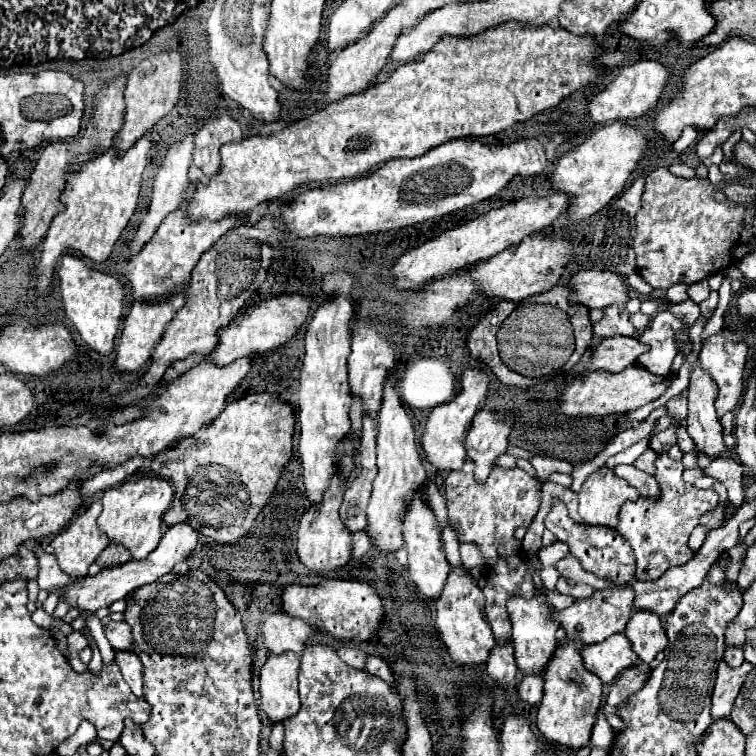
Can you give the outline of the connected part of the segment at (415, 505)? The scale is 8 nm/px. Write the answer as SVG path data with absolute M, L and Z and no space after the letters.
M415 493L415 499L411 501L409 511L405 515L403 539L405 539L407 553L409 553L407 571L409 571L411 581L415 583L415 587L423 599L437 601L441 597L441 591L445 587L445 581L447 581L451 567L445 559L445 549L443 549L443 541L441 541L441 531L437 527L437 519L435 519L433 511L429 509L429 505L423 501L421 493Z

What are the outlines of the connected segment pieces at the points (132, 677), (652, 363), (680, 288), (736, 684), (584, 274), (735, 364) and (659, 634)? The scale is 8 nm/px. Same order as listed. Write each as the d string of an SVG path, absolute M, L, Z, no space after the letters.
M115 653L115 663L119 665L121 673L123 673L123 679L127 681L127 685L131 687L131 691L143 699L143 665L139 661L139 657L135 653Z
M659 311L649 323L649 329L645 329L641 337L637 337L643 345L649 345L649 351L639 355L635 365L651 371L653 375L667 375L677 355L673 339L675 331L687 331L687 327L669 311Z
M684 283L675 284L666 291L666 298L673 304L683 302L689 298L687 288Z
M725 661L719 663L717 667L717 681L713 689L713 707L711 707L711 717L713 721L717 719L729 719L733 703L739 695L739 689L747 677L747 673L753 667L749 663L743 663L741 667L733 669Z
M579 271L575 275L571 275L569 279L569 287L571 287L571 305L581 303L587 309L603 309L611 303L627 303L629 301L629 287L625 283L625 279L621 275L609 275L609 271Z
M717 333L715 337L711 337L707 343L703 343L701 353L699 353L699 361L703 365L705 371L711 373L711 377L715 379L719 393L717 393L717 417L721 419L727 411L733 411L739 405L739 399L743 395L743 377L745 377L745 361L747 361L747 343L739 341L739 343L731 343L727 339L723 339L721 333Z
M635 611L623 635L629 639L633 651L643 663L653 661L655 655L667 647L663 623L657 615L651 615L649 611Z

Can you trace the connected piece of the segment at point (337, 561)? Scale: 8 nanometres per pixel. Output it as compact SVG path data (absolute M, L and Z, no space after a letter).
M335 475L331 479L329 489L323 495L323 501L317 505L311 505L303 513L303 519L301 519L299 531L297 531L297 555L299 555L299 561L309 569L311 575L325 575L327 571L347 565L347 561L349 561L351 533L339 519L341 501L343 501L341 479L339 479L339 475Z

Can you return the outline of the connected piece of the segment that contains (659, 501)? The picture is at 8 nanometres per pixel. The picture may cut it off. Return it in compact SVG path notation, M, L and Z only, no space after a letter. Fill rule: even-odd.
M661 453L655 461L655 479L659 483L661 495L657 499L639 497L635 503L625 503L619 511L619 533L627 537L636 559L637 579L653 581L661 577L665 571L683 565L693 559L693 551L687 545L691 531L697 527L699 517L719 503L719 495L712 489L697 489L681 479L683 463L673 461L667 453ZM665 479L673 479L665 485ZM665 537L675 545L665 545Z

